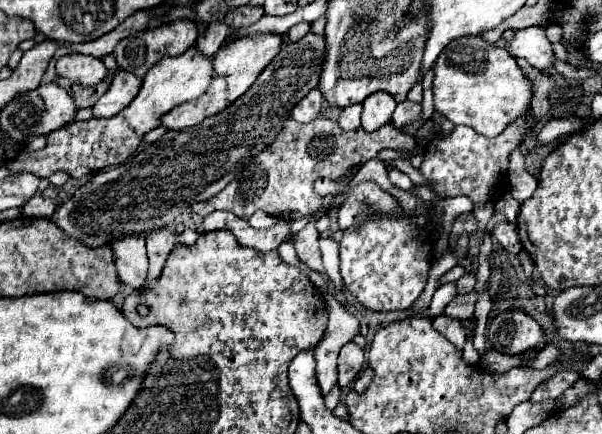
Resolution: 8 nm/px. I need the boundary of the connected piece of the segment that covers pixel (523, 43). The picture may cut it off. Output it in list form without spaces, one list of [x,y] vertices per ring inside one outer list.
[[[531,26],[531,28],[517,30],[513,40],[509,40],[505,48],[511,56],[527,60],[537,70],[547,70],[555,62],[553,46],[545,36],[543,26]]]

